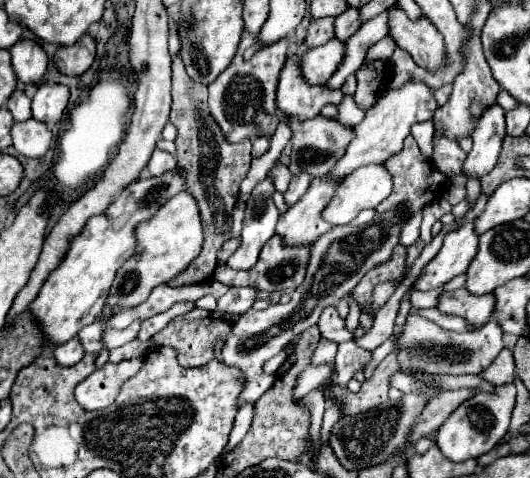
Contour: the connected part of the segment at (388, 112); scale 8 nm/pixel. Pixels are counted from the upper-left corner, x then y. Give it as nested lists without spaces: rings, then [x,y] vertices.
[[[407,82],[399,88],[389,90],[373,108],[365,112],[363,122],[355,126],[355,138],[349,144],[345,156],[337,162],[337,166],[331,170],[333,176],[347,176],[359,166],[367,164],[383,164],[389,156],[397,154],[403,148],[403,140],[409,136],[409,130],[417,122],[431,120],[433,112],[437,110],[437,100],[433,96],[433,90],[425,82]]]

